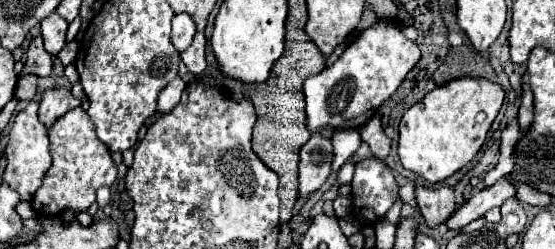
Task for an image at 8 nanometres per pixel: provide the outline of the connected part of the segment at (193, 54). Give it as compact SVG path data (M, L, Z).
M197 32L193 38L193 44L181 54L181 60L193 74L201 74L205 70L205 36L203 32Z

